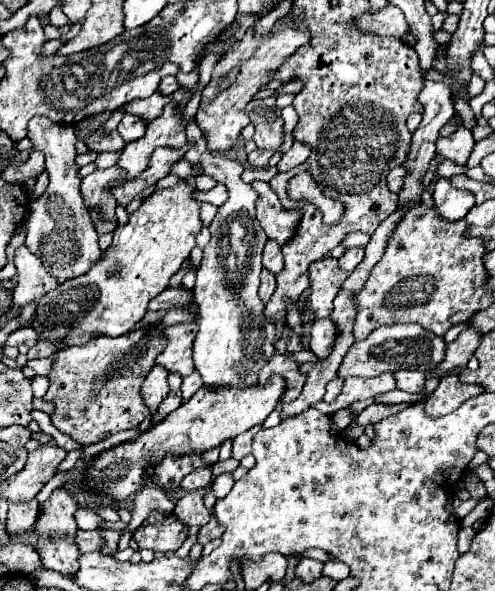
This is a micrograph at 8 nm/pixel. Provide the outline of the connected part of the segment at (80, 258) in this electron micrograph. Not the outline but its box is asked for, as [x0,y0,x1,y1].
[26,116,100,280]

